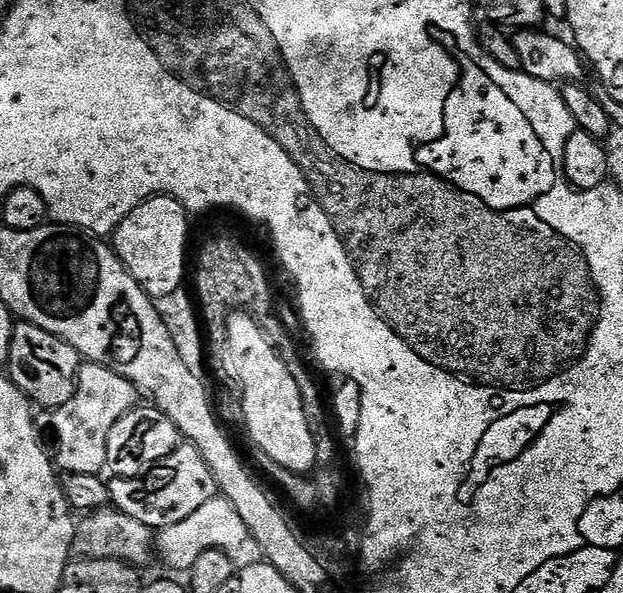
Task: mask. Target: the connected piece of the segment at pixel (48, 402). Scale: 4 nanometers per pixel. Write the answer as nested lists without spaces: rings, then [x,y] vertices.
[[[20,322],[15,325],[13,337],[10,338],[6,372],[37,409],[55,410],[74,398],[81,363],[82,357],[78,350],[74,350],[74,346],[70,346],[62,338],[33,324]]]

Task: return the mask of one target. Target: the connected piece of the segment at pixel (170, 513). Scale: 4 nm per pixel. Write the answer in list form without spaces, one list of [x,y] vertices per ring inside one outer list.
[[[182,442],[167,458],[141,471],[139,476],[115,477],[108,485],[108,494],[117,512],[134,518],[134,522],[142,522],[142,526],[159,530],[182,522],[182,518],[190,518],[194,510],[206,506],[206,502],[218,495],[218,489],[210,466],[206,466],[206,458],[202,458],[193,444]]]

